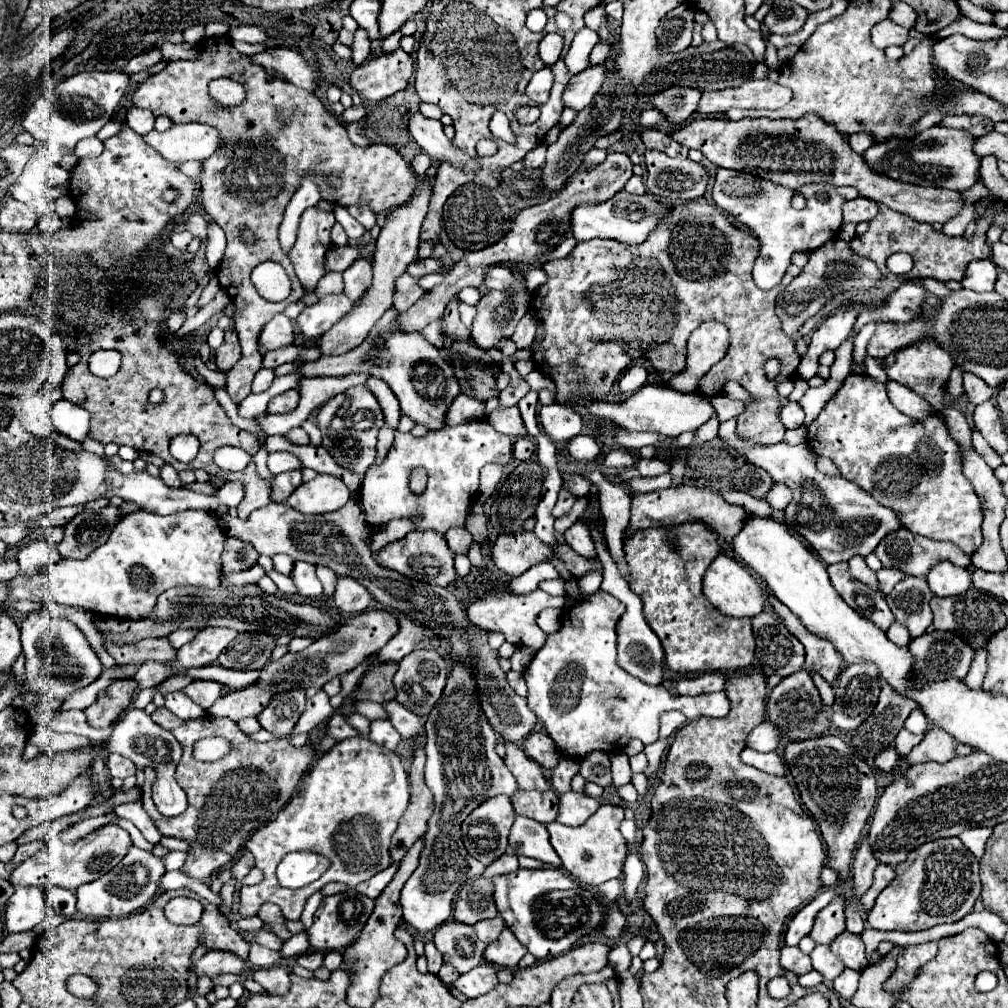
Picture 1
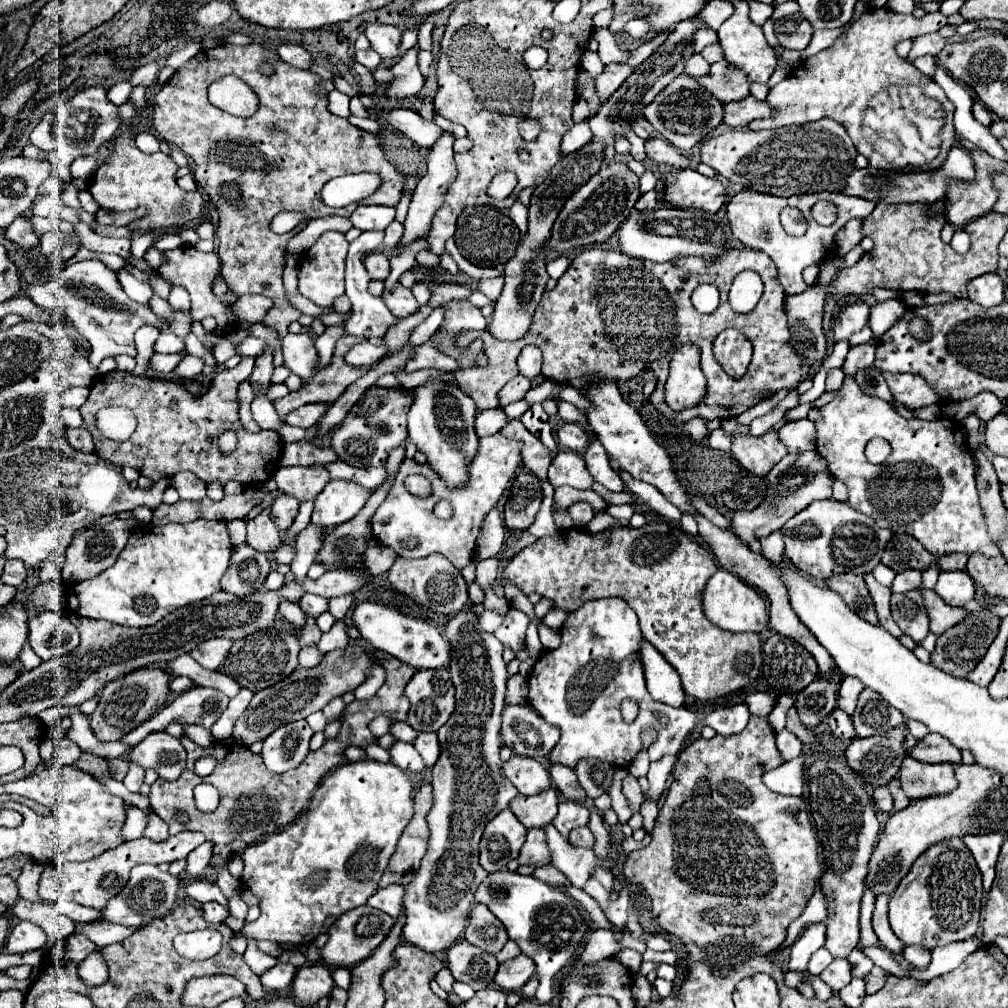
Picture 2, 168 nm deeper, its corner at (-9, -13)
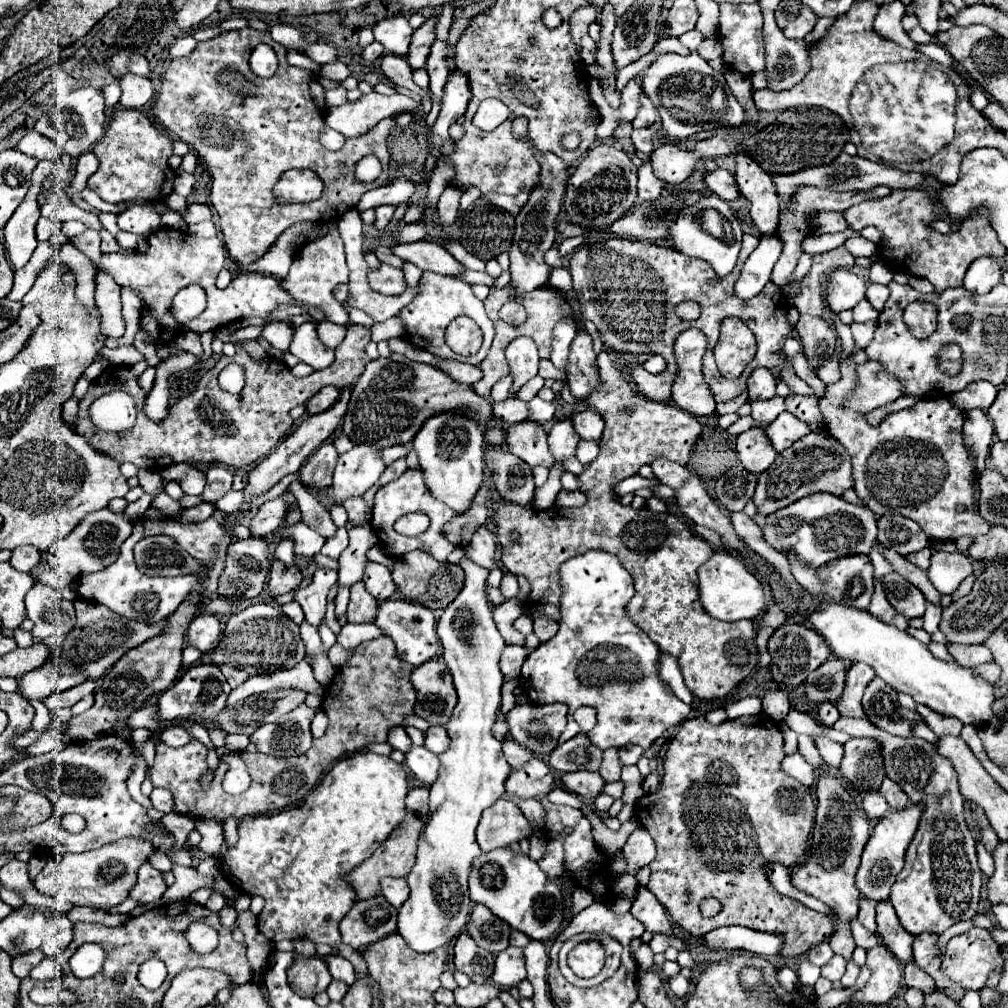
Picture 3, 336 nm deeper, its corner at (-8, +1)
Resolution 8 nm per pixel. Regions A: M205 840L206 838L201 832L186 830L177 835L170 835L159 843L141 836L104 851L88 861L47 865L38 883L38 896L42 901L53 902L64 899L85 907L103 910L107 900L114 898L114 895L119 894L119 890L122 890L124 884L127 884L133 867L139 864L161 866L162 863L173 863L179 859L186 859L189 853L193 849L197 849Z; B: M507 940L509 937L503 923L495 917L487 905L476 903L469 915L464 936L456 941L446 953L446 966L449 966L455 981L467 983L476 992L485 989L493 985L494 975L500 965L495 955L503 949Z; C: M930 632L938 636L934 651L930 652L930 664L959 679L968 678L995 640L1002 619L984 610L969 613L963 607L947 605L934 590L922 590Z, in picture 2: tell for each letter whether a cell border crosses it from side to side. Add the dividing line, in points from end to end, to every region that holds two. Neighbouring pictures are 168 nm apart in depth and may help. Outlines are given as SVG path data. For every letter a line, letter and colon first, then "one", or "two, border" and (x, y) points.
A: one
B: two, border (463, 936), (469, 942), (494, 955)
C: two, border (970, 614), (954, 625), (938, 636)

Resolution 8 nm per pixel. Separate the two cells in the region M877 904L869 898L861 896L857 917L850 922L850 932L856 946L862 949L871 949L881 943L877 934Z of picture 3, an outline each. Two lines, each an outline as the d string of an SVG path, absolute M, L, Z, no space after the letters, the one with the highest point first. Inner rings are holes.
M861 896L857 919L859 923L862 924L863 927L866 927L866 930L872 934L877 934L876 907L877 904L875 901L870 901L869 898Z
M853 917L850 926L850 932L851 935L853 935L856 946L867 950L881 943L878 934L869 933L869 931L866 930L866 927L863 927L863 925L859 923L857 917Z

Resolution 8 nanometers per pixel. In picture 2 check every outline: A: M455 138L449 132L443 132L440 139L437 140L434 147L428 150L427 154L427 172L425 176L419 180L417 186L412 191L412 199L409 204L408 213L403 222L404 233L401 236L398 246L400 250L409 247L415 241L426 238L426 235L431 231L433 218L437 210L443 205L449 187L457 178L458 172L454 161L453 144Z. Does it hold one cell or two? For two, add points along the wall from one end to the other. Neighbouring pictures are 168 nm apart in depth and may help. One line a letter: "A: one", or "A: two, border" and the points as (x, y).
A: one

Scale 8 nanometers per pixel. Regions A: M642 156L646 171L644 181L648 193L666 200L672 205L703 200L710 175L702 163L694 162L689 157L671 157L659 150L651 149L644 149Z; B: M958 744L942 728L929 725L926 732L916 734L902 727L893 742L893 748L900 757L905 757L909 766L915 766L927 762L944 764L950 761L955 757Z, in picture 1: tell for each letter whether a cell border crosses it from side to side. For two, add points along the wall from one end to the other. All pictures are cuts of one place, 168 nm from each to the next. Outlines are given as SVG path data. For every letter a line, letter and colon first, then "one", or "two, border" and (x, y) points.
A: one
B: two, border (926, 732), (923, 738), (905, 757)

